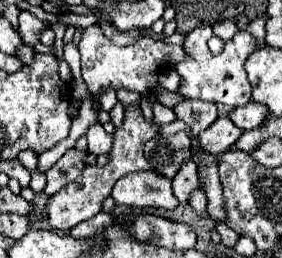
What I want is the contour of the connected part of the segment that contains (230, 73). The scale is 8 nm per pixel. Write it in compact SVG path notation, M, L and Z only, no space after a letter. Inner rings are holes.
M209 25L195 28L183 42L185 58L175 66L177 74L181 76L177 94L183 98L201 98L211 102L221 102L229 106L243 106L251 100L251 84L245 74L245 60L257 48L255 38L249 32L237 32L231 40L225 42L225 50L213 56L207 48L207 40L212 36L212 27Z

